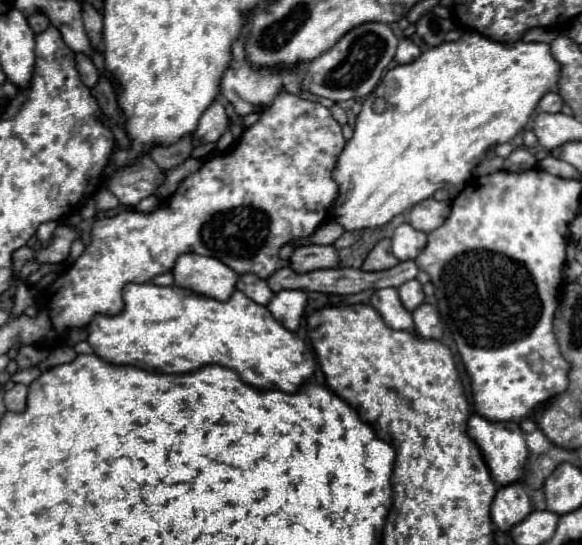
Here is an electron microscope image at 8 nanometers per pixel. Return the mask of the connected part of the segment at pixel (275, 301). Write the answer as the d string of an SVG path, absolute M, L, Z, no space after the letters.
M282 290L274 294L274 298L268 304L268 310L272 316L290 332L298 330L300 318L304 314L308 302L308 294L302 290Z

